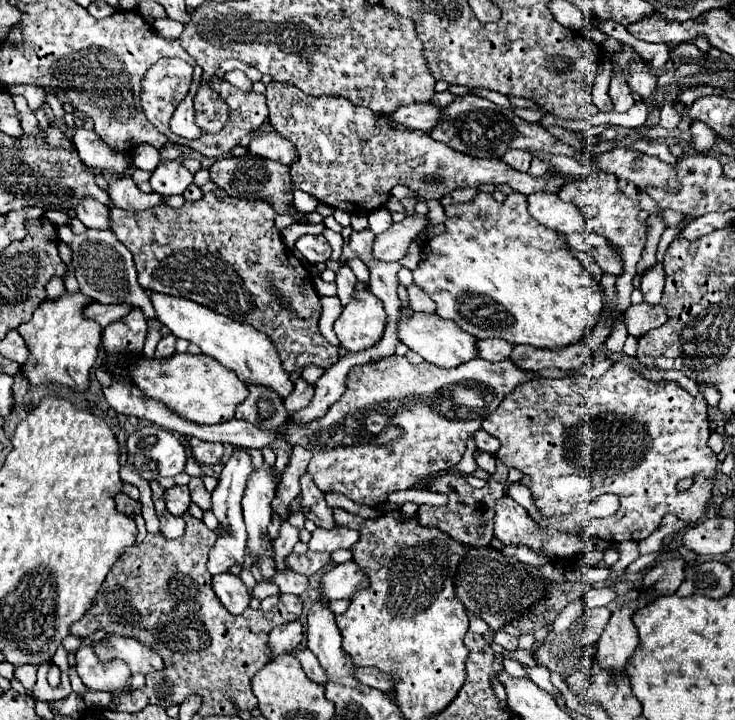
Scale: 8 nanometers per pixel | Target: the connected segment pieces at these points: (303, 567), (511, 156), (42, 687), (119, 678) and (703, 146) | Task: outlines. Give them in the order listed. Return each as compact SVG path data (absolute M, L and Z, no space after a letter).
M311 550L307 554L289 554L289 558L287 558L289 570L305 574L305 576L315 574L329 564L331 564L329 554L319 554L319 552L311 552Z
M509 150L501 160L505 164L509 164L511 168L519 170L519 172L527 172L529 170L529 162L531 162L531 154L527 154L523 150Z
M41 664L39 670L37 670L37 684L35 684L35 698L43 700L49 696L51 692L51 686L47 684L47 670L49 670L49 664Z
M83 646L77 650L77 674L89 690L95 692L117 692L131 686L131 672L123 666L123 662L103 664L91 650L91 646Z
M695 122L691 124L691 134L693 134L693 140L691 140L691 146L699 152L703 150L709 150L713 144L715 144L715 132L703 124L703 122Z

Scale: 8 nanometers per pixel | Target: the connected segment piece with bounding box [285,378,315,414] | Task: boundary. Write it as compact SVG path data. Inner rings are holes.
M299 378L299 380L295 382L293 394L285 400L287 412L293 414L295 410L301 410L303 406L307 406L307 404L311 402L311 398L313 398L313 392L315 392L315 388L313 388L311 384L307 384L303 378Z

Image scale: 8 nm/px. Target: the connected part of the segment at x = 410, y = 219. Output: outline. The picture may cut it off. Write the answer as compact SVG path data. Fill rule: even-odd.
M413 214L407 216L403 222L393 224L389 230L379 234L373 244L373 254L377 260L383 262L397 262L405 256L409 244L417 238L417 234L427 228L429 216Z

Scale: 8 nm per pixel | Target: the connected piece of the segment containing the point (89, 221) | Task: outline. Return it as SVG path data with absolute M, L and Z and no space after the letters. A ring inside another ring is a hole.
M85 198L79 202L75 208L77 218L87 226L95 230L111 230L111 220L109 220L109 208L105 204L95 202L93 198Z

